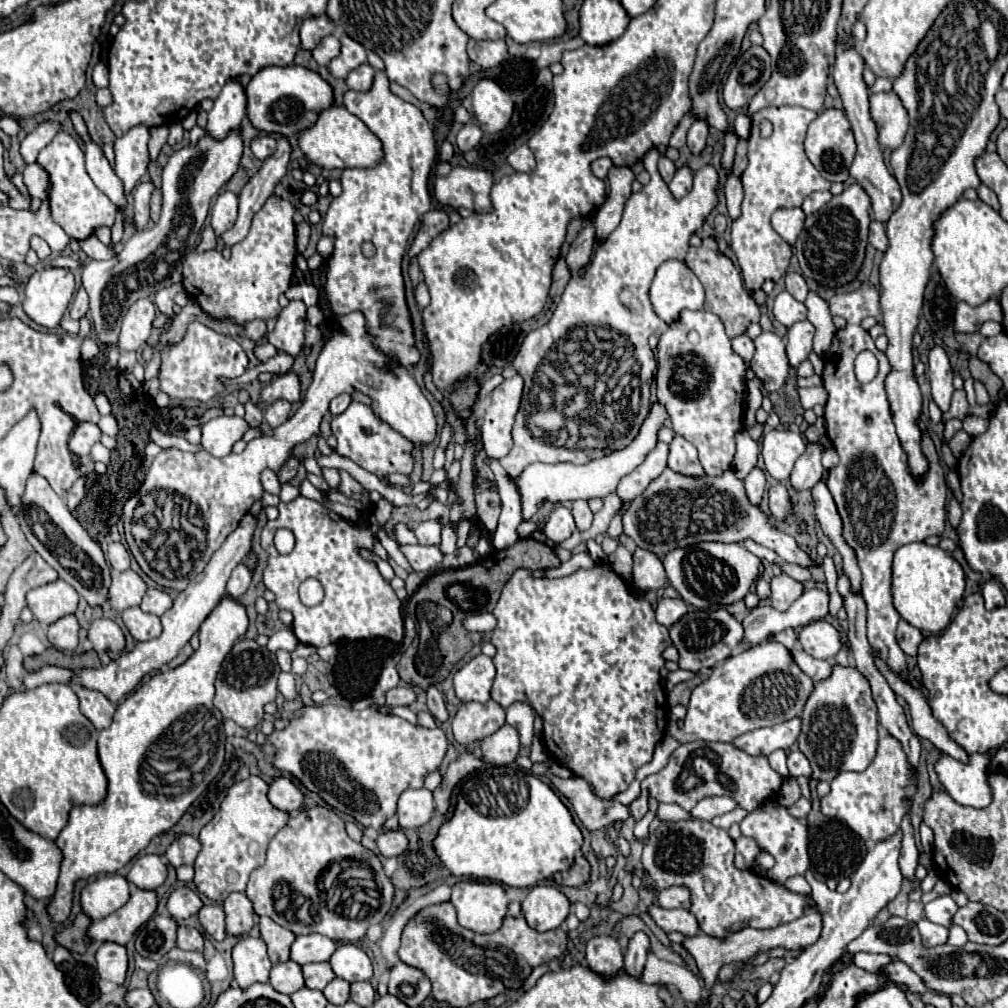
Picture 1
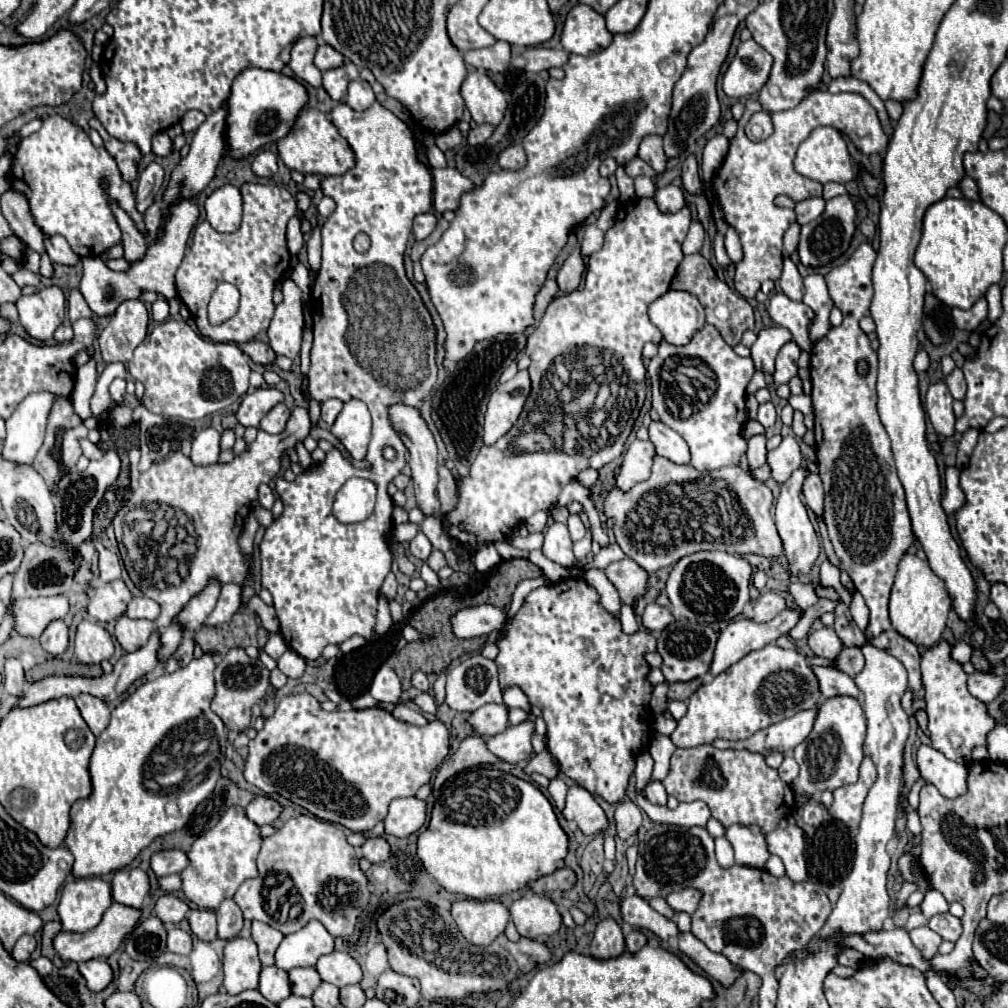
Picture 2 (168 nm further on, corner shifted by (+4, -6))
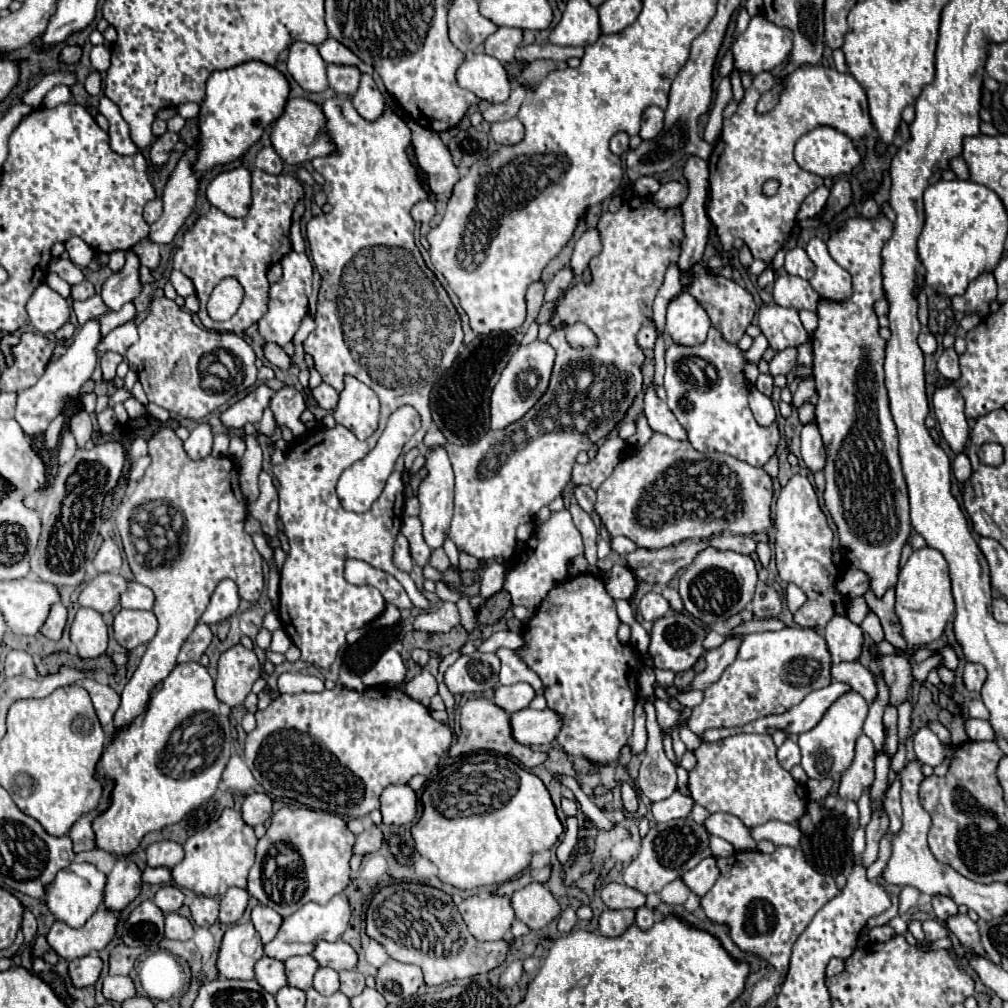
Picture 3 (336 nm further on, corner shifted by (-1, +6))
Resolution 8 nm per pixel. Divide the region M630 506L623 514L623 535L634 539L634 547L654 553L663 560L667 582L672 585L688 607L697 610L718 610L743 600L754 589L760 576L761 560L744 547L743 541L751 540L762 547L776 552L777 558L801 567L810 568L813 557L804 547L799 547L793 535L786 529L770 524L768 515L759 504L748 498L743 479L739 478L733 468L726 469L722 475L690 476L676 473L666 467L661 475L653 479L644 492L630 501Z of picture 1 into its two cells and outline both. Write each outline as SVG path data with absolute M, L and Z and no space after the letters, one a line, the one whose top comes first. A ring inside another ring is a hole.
M666 467L661 475L653 479L644 492L630 501L630 506L623 514L623 535L634 539L634 547L645 549L646 552L654 553L655 557L663 560L667 553L673 549L679 549L703 542L740 543L751 540L762 547L767 547L776 552L777 558L788 563L795 563L801 567L810 568L813 557L804 547L799 547L793 535L786 529L770 524L768 515L762 511L759 504L754 504L748 498L743 479L739 478L733 468L726 469L722 475L690 476L676 473L670 467Z
M703 542L673 549L663 557L667 582L672 585L688 607L697 610L718 610L743 600L754 589L760 576L761 560L744 544Z

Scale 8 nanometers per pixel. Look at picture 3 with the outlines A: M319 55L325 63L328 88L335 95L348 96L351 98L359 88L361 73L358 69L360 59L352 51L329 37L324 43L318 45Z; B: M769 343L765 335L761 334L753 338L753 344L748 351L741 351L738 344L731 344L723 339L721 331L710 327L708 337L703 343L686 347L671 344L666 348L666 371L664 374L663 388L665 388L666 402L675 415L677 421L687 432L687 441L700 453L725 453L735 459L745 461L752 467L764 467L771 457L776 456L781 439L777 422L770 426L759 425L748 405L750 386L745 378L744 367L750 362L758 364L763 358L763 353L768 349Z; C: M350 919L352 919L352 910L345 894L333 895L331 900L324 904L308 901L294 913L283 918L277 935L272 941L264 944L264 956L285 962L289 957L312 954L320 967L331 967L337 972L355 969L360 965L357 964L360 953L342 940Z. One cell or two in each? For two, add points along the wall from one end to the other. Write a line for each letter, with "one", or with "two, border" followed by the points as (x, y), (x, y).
A: two, border (328, 64), (342, 64), (356, 66)
B: one
C: two, border (341, 938), (339, 937), (332, 941), (319, 940), (314, 945), (312, 953)

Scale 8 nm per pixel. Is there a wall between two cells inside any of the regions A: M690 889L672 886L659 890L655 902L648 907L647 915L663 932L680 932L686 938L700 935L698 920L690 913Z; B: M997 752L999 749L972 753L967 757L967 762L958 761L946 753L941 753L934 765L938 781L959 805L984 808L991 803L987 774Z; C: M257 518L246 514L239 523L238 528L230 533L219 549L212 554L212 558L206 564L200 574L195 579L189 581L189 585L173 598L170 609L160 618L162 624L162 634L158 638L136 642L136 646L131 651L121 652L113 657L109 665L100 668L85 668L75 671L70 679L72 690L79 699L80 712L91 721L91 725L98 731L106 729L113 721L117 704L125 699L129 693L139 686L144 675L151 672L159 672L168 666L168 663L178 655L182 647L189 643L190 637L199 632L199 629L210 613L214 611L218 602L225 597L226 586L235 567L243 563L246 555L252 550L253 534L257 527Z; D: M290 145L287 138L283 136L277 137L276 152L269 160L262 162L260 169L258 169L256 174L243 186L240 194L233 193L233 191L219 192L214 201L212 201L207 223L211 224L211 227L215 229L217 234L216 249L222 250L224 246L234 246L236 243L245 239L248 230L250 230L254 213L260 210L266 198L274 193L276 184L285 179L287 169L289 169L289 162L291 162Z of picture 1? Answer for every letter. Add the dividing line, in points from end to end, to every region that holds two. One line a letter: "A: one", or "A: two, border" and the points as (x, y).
A: two, border (654, 902), (665, 908), (680, 907), (689, 909)
B: one
C: two, border (71, 684), (80, 684), (88, 688), (94, 688), (115, 705)
D: two, border (238, 194), (236, 219), (231, 227), (217, 236)

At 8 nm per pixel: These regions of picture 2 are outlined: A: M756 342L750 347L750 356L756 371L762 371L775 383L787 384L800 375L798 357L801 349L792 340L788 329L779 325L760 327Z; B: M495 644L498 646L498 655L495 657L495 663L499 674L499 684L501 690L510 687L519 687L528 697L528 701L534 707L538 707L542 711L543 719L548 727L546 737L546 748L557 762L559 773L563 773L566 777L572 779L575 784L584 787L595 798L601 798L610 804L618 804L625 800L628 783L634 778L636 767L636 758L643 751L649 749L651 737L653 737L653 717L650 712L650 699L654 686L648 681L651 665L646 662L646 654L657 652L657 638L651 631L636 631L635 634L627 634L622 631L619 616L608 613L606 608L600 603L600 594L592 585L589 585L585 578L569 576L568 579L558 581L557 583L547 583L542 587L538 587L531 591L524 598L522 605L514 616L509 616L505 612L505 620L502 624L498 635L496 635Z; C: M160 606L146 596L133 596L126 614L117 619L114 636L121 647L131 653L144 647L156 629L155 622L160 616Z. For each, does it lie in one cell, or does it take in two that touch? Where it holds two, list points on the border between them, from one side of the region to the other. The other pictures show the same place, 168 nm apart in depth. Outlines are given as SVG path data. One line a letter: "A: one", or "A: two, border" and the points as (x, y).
A: two, border (791, 340), (786, 342), (777, 352), (773, 373), (769, 378)
B: one
C: two, border (125, 616), (148, 618), (155, 621)

